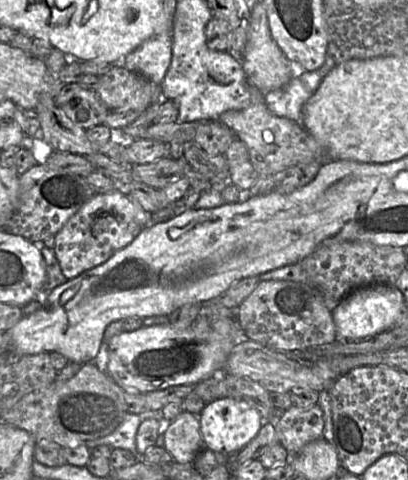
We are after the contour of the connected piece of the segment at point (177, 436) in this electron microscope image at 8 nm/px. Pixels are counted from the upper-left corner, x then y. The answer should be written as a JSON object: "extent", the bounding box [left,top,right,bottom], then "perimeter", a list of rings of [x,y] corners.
{"extent":[164,411,204,463],"perimeter":[[[184,411],[176,417],[164,433],[164,448],[174,461],[192,463],[204,448],[198,416]]]}

